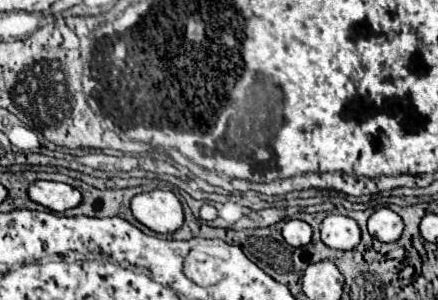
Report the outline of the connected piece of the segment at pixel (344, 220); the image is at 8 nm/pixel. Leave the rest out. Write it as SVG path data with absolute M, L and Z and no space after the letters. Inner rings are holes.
M326 216L322 222L322 242L334 250L354 250L360 244L360 226L348 216Z

